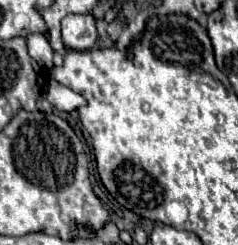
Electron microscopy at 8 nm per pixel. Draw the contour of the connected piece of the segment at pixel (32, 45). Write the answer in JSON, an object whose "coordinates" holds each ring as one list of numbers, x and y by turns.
{"coordinates":[[32,32,26,36,26,44,28,44,28,54,42,66,42,68,50,68,52,66,52,48,48,44,48,38,40,32]]}

